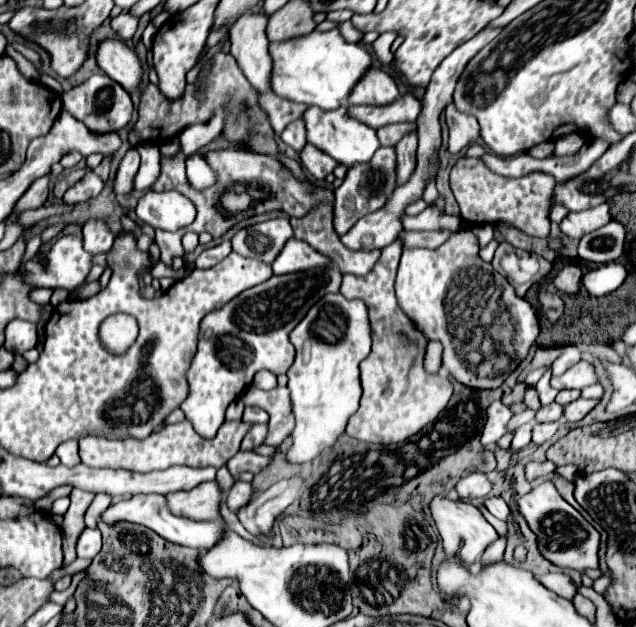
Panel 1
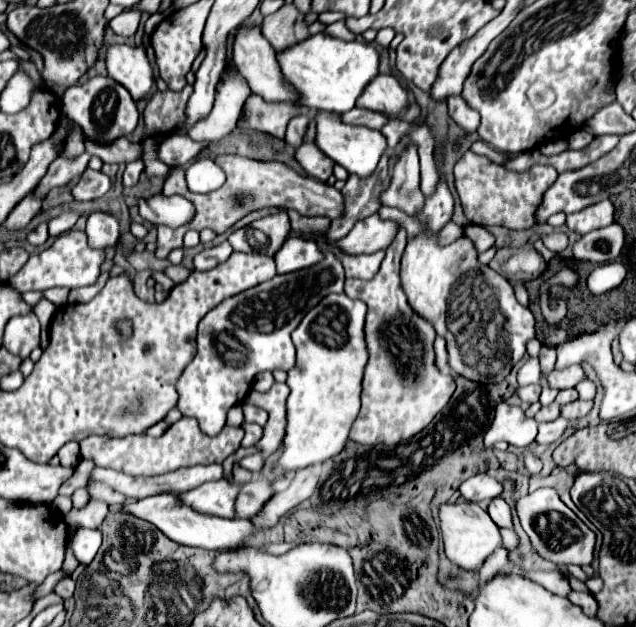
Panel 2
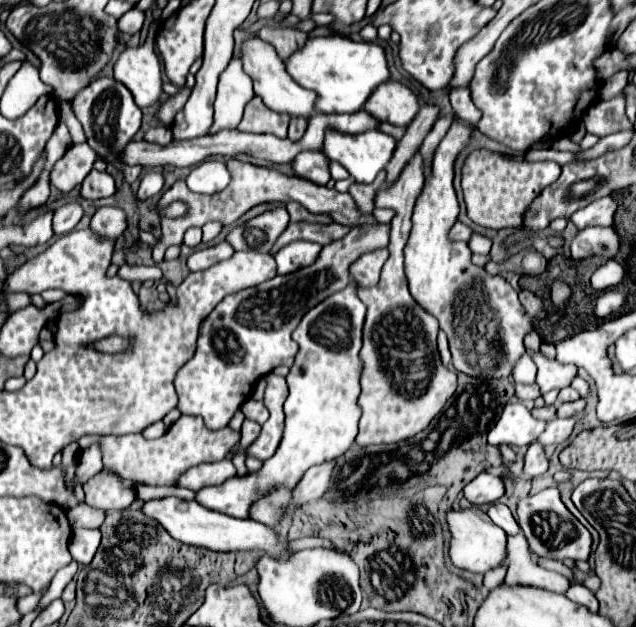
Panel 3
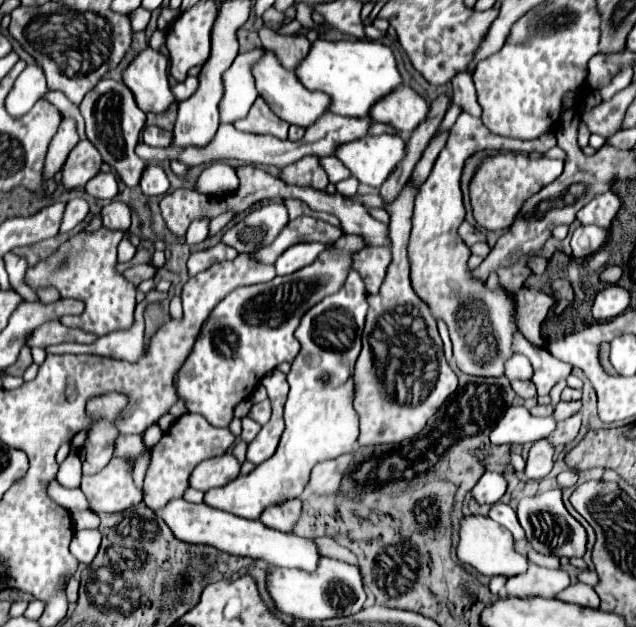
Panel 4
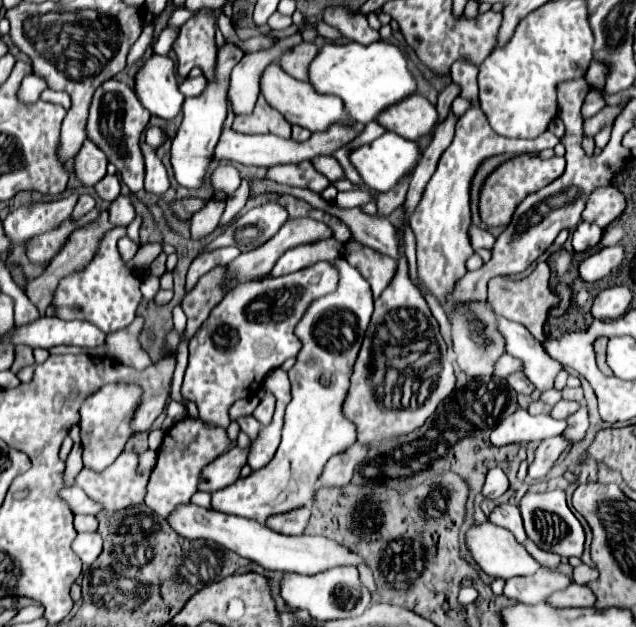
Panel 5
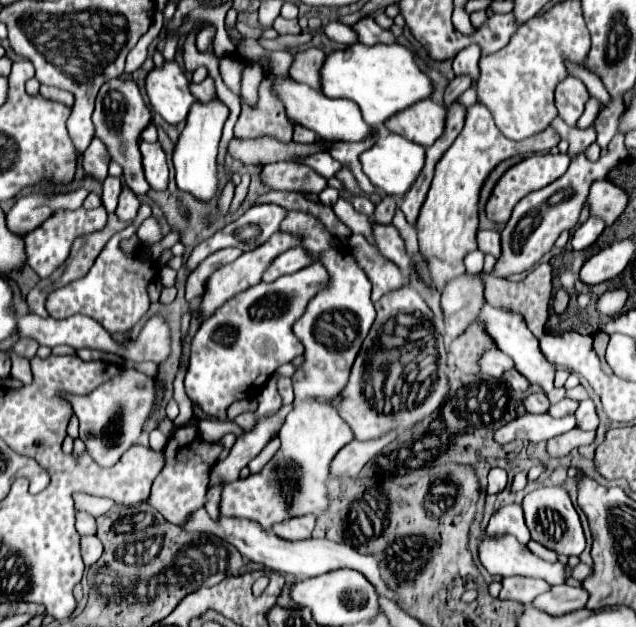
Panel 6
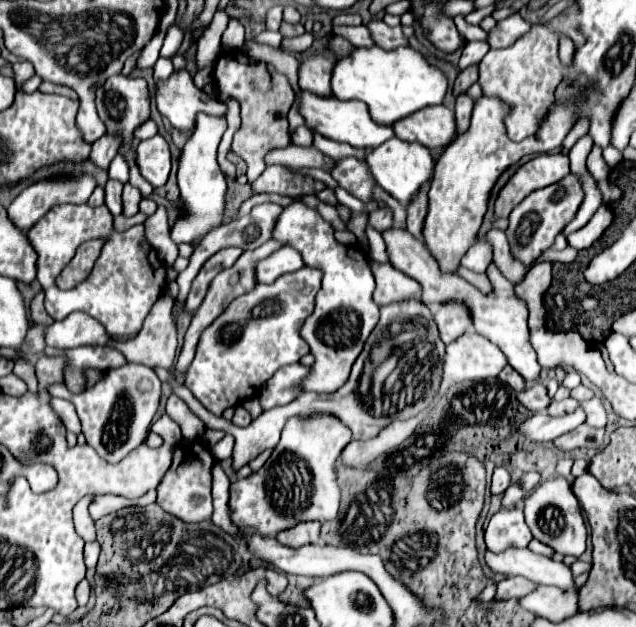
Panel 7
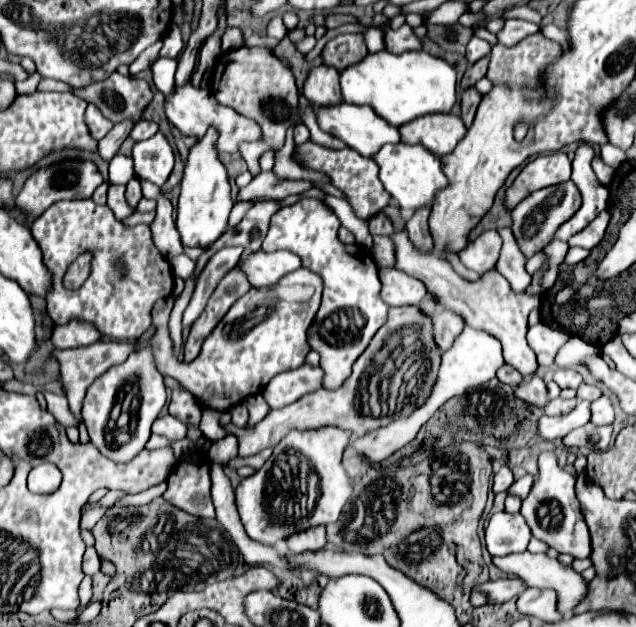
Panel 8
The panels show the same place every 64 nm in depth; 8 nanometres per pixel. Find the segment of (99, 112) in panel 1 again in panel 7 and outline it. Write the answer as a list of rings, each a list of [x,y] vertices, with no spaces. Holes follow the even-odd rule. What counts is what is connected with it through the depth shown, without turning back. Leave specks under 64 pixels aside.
[[[112,76],[110,80],[104,82],[104,86],[98,88],[96,92],[96,106],[98,106],[98,116],[100,120],[104,122],[106,126],[106,134],[110,136],[120,136],[122,144],[118,148],[118,154],[124,154],[124,158],[128,160],[128,166],[130,166],[130,184],[134,188],[138,188],[142,192],[142,196],[150,196],[152,194],[152,184],[148,184],[142,176],[140,176],[140,170],[136,166],[136,152],[132,150],[132,138],[134,138],[134,130],[144,124],[148,118],[150,118],[150,94],[148,94],[148,88],[146,88],[146,82],[140,80],[140,78],[128,78],[128,76]]]

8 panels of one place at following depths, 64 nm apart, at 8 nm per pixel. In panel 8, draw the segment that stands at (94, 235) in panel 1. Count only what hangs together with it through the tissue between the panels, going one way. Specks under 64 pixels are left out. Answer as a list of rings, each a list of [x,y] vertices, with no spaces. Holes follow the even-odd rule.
[[[132,178],[128,184],[126,184],[126,202],[130,204],[132,210],[136,210],[136,204],[142,200],[142,188],[138,184],[136,178]]]

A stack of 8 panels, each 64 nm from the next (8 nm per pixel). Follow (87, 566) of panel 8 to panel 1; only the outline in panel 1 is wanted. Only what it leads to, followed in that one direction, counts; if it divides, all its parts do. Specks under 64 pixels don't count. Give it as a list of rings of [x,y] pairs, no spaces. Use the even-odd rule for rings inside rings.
[[[84,528],[84,532],[78,538],[78,556],[80,558],[94,558],[100,552],[102,538],[98,528]]]

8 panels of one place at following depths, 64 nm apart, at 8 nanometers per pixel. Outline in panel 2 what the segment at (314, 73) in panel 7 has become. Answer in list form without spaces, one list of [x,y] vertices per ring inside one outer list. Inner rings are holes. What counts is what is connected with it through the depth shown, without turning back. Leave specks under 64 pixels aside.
[[[284,4],[278,12],[264,18],[262,34],[268,38],[274,50],[284,50],[310,36],[304,16],[306,14],[300,12],[294,4]]]

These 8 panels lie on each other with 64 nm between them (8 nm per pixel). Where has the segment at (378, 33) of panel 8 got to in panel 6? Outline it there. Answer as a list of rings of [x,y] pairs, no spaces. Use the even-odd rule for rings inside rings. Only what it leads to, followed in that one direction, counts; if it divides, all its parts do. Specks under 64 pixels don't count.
[[[330,22],[330,24],[326,24],[324,26],[324,34],[330,40],[340,42],[340,44],[354,44],[354,42],[358,42],[354,30],[350,30],[350,26],[346,26],[342,22]]]

